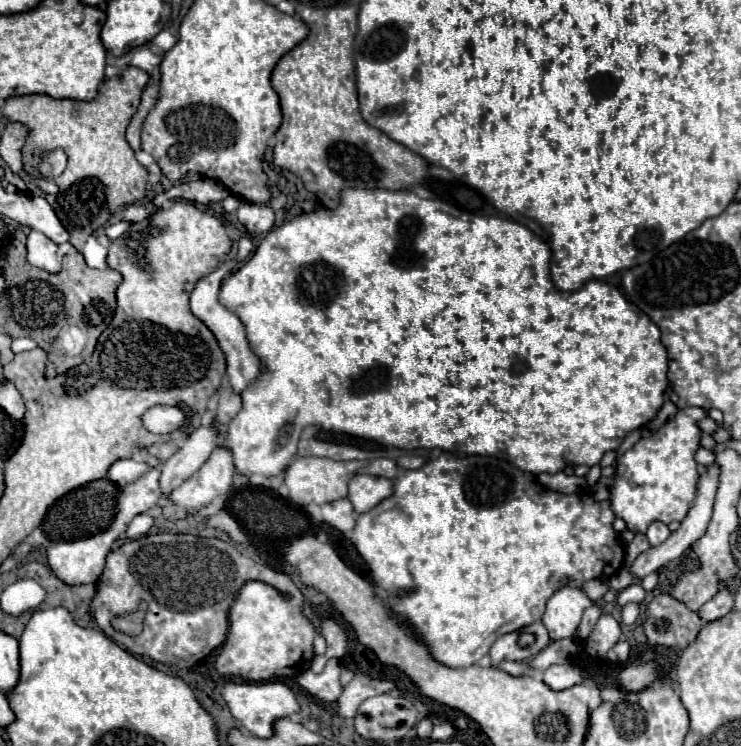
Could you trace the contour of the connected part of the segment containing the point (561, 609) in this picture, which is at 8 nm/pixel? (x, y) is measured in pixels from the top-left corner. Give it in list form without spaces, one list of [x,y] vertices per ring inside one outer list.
[[[562,586],[556,590],[546,602],[546,612],[542,616],[542,624],[548,628],[552,640],[574,636],[582,612],[592,604],[592,600],[580,590],[572,586]]]

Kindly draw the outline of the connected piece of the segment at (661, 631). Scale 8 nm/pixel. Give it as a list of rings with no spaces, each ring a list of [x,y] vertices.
[[[658,594],[646,606],[646,620],[642,624],[644,634],[654,646],[668,646],[684,650],[690,646],[704,622],[682,602],[668,594]]]

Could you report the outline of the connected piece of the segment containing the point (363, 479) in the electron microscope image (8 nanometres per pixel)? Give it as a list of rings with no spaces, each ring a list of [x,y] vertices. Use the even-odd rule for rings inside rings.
[[[356,474],[348,484],[348,500],[352,502],[356,514],[368,512],[374,504],[380,504],[386,496],[390,496],[390,492],[392,480],[368,474]]]

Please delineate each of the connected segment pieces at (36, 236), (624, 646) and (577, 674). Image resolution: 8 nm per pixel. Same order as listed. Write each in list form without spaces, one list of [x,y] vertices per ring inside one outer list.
[[[30,230],[26,248],[28,248],[28,262],[32,266],[42,268],[46,272],[58,272],[60,270],[60,260],[56,256],[58,246],[50,238],[46,238],[42,232]]]
[[[618,642],[618,644],[614,644],[614,648],[610,648],[608,660],[622,664],[622,662],[628,660],[628,654],[630,654],[630,644],[628,642]]]
[[[556,664],[544,670],[542,682],[558,692],[584,682],[584,676],[582,676],[582,670],[574,664]]]

